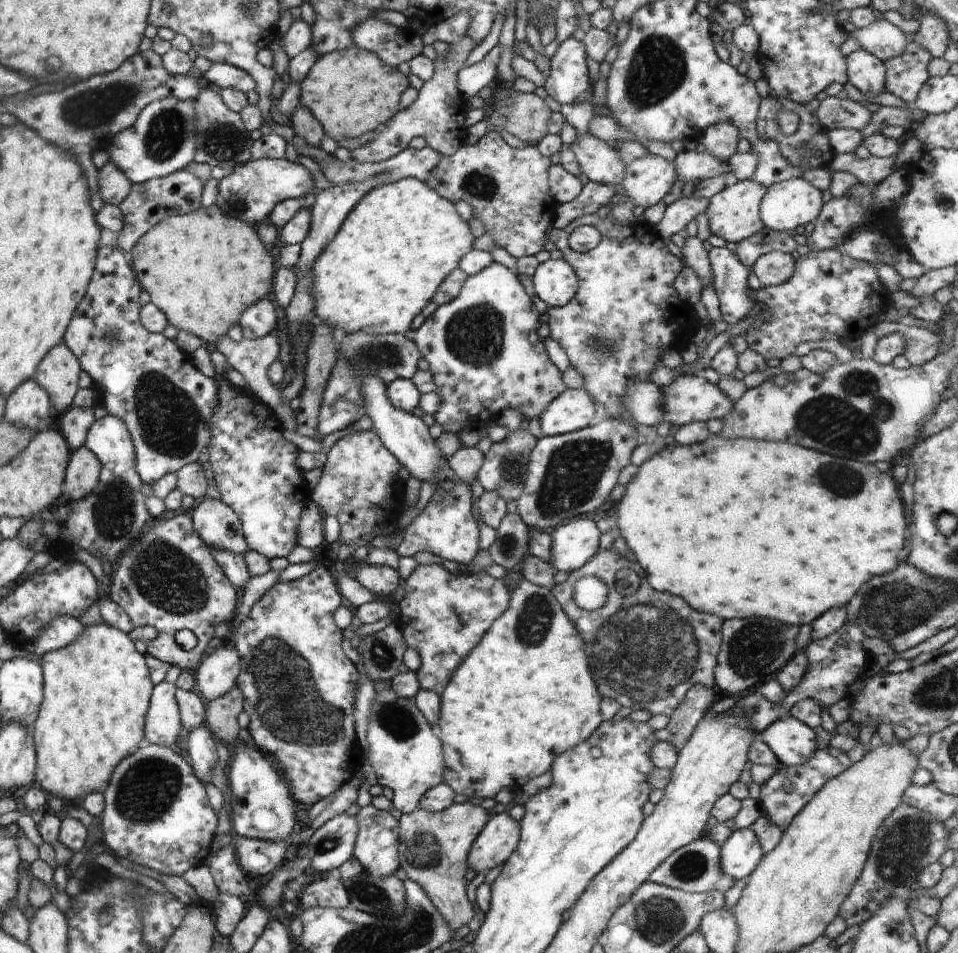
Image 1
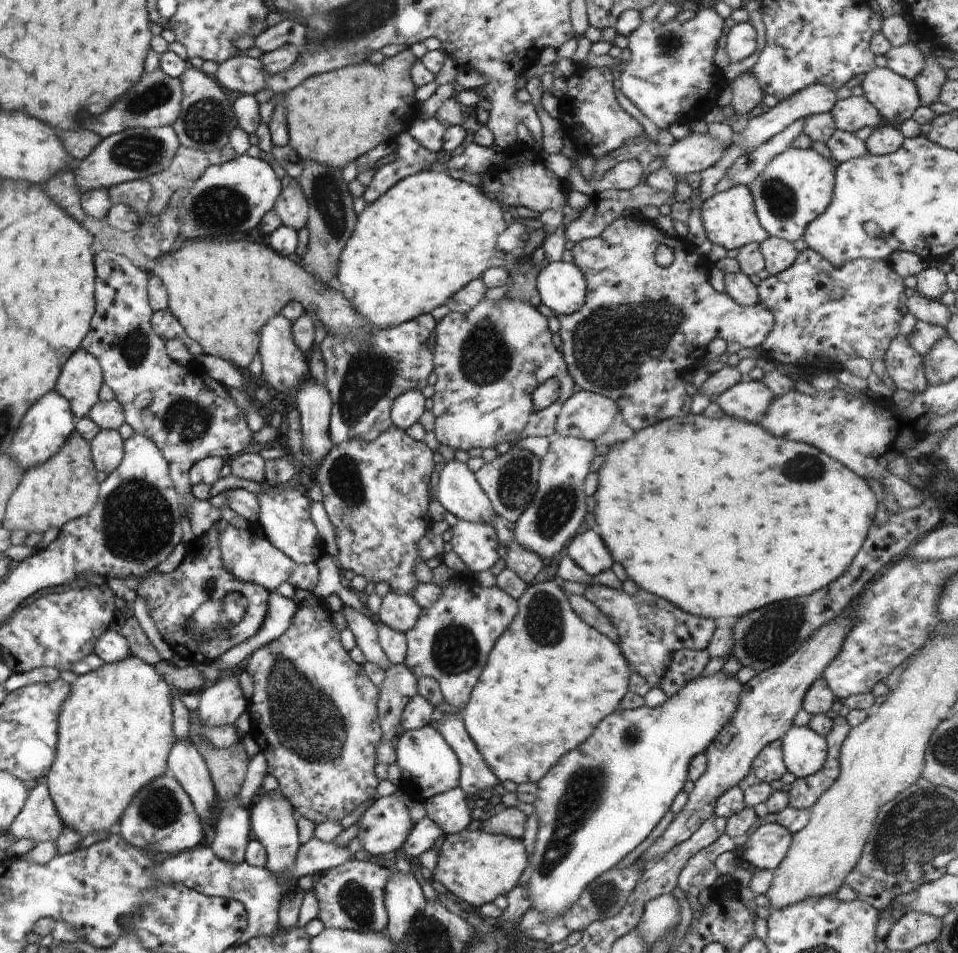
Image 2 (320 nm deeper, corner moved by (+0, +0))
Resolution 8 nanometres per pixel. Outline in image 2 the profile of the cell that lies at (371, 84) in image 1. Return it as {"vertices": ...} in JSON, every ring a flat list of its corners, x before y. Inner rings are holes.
{"vertices":[[406,47,395,56,385,58,380,64,373,65,366,60,311,76,298,86,288,89,282,96,289,145,303,161,343,170,381,142,392,143,402,137,418,118,416,112,419,103,414,97,417,88,411,79,411,68,417,60,420,59,412,53,410,47]]}

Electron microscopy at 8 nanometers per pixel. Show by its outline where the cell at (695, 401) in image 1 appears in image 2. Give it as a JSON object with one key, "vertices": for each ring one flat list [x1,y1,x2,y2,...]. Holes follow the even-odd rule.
{"vertices":[[740,381,718,395,716,402,726,415,760,424,766,416,775,394,760,381]]}

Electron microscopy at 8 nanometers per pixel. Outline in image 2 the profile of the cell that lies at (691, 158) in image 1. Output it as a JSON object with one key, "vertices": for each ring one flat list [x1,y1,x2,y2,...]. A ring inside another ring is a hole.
{"vertices":[[813,84,800,90,798,94,791,96,783,101,771,101,771,108,757,117,751,119,744,132,735,136,735,143,741,146,757,147,765,143,775,134,782,132,788,125,794,121,805,119,807,116,827,113,834,108,837,103,836,92,838,89,825,84]]}

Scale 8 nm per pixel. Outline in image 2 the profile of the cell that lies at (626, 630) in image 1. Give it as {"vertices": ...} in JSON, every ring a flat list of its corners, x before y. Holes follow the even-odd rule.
{"vertices":[[588,585,583,596,595,604,613,622,619,632,618,646,629,662,632,672,636,671,644,676,654,688,667,671,671,654,674,651,680,649,704,650,710,644,716,630,714,619,684,612,670,601,642,589,638,594,631,596,625,593,622,588,611,589,602,585]]}

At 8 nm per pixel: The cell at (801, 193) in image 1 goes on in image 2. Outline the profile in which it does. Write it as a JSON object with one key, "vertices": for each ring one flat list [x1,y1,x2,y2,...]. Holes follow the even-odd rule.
{"vertices":[[790,147,770,160,748,186,753,196,756,216,770,237,793,243,803,238,808,224,820,216,832,200,836,169,832,159,821,156,812,147]]}

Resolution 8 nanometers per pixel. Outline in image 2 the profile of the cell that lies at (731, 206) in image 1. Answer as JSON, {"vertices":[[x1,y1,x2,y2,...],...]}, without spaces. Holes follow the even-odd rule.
{"vertices":[[746,185,734,187,715,193,699,206,704,232,712,244,719,244,726,250,741,249,748,243,759,245,769,234,762,228,756,216,755,204,750,189]]}

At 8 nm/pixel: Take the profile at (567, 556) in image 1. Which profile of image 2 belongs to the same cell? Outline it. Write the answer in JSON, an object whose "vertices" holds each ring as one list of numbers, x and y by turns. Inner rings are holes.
{"vertices":[[597,529,576,535,566,546,568,556,589,575,600,574,612,568,613,556]]}

